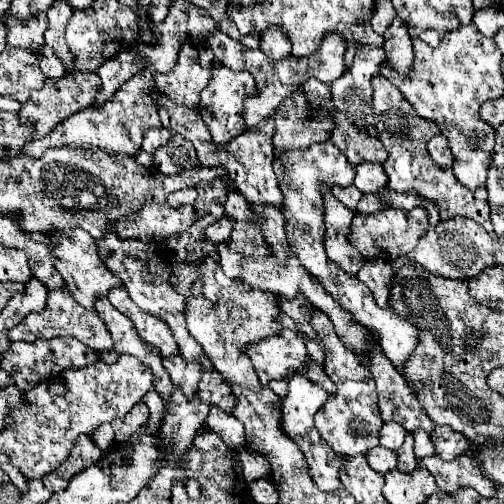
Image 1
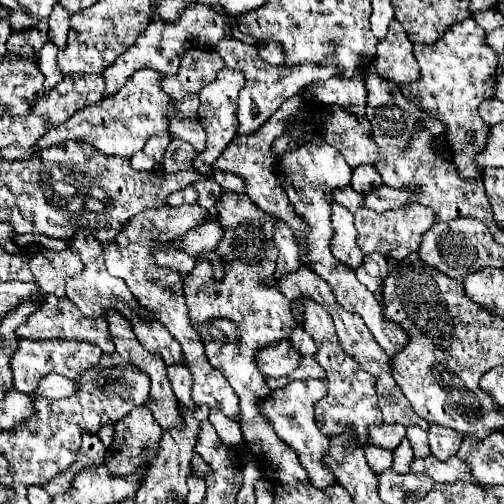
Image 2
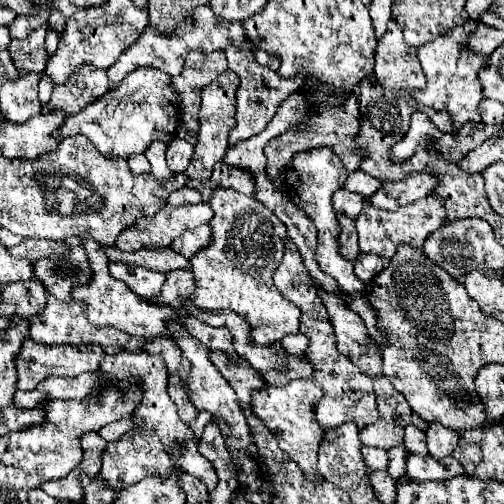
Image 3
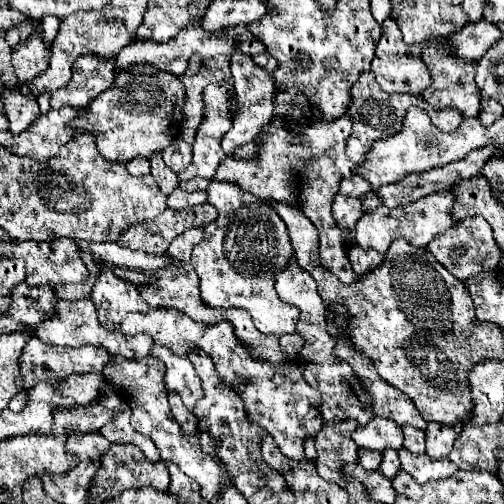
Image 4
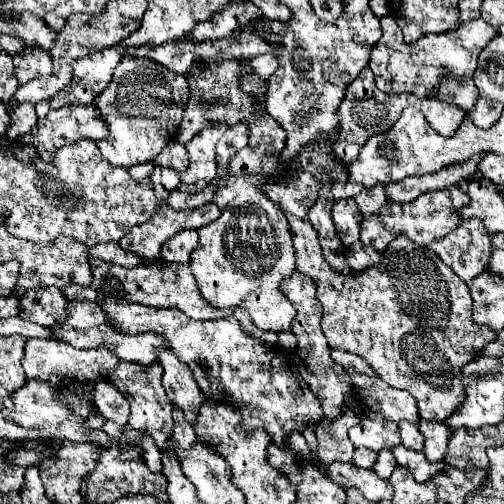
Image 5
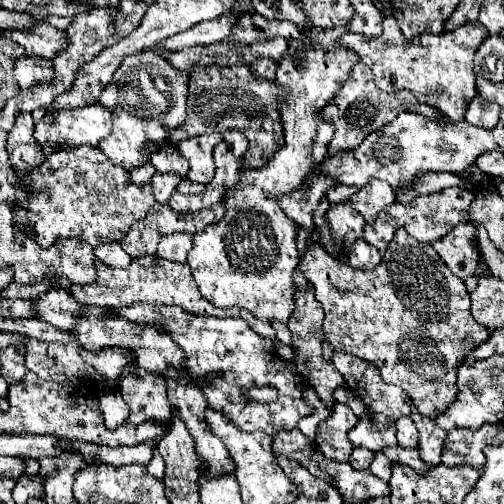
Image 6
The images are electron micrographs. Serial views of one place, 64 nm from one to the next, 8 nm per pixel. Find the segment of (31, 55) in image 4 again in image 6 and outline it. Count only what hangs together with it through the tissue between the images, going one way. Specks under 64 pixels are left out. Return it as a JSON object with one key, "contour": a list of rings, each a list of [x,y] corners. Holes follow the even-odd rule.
{"contour":[[[24,54],[14,62],[14,76],[20,88],[32,88],[40,78],[52,78],[52,62]]]}

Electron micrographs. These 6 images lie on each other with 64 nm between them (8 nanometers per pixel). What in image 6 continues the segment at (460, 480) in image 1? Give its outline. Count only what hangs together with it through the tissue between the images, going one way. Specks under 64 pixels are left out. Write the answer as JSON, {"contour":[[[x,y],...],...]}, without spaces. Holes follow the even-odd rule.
{"contour":[[[392,446],[392,448],[382,448],[384,456],[388,456],[392,462],[400,462],[400,464],[406,464],[410,468],[414,468],[416,472],[424,472],[432,466],[424,464],[418,456],[418,450],[412,450],[412,448],[402,448],[402,446]]]}

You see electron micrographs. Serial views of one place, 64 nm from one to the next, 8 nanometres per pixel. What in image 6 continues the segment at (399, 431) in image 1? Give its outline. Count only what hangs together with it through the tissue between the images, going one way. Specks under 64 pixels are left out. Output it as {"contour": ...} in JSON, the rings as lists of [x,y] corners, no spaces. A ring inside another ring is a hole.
{"contour":[[[364,412],[358,424],[348,432],[348,438],[354,446],[362,446],[372,452],[398,444],[394,422],[388,420],[388,416],[376,416],[376,412]]]}

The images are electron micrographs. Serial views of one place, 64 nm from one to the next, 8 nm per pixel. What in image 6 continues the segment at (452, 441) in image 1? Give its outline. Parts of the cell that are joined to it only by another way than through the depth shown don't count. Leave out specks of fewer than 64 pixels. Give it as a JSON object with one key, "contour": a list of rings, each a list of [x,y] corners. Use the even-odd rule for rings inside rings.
{"contour":[[[412,408],[410,420],[416,424],[416,428],[420,432],[420,444],[418,444],[420,458],[432,466],[440,464],[440,454],[442,454],[442,446],[446,442],[446,432],[442,428],[438,428],[426,416],[420,416],[420,412],[416,412],[416,408]]]}

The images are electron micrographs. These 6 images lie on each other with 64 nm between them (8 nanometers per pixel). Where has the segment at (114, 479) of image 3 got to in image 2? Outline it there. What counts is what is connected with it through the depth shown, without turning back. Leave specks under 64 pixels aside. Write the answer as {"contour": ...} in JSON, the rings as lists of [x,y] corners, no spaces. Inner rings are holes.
{"contour":[[[144,406],[134,408],[128,416],[124,416],[124,420],[116,422],[114,442],[108,446],[106,456],[104,456],[104,464],[106,464],[108,472],[112,472],[112,476],[146,472],[148,464],[152,464],[150,462],[152,456],[156,456],[156,452],[160,452],[160,432],[162,432],[162,428],[156,424],[156,420],[152,418],[152,412],[148,412],[148,408],[144,408]]]}

